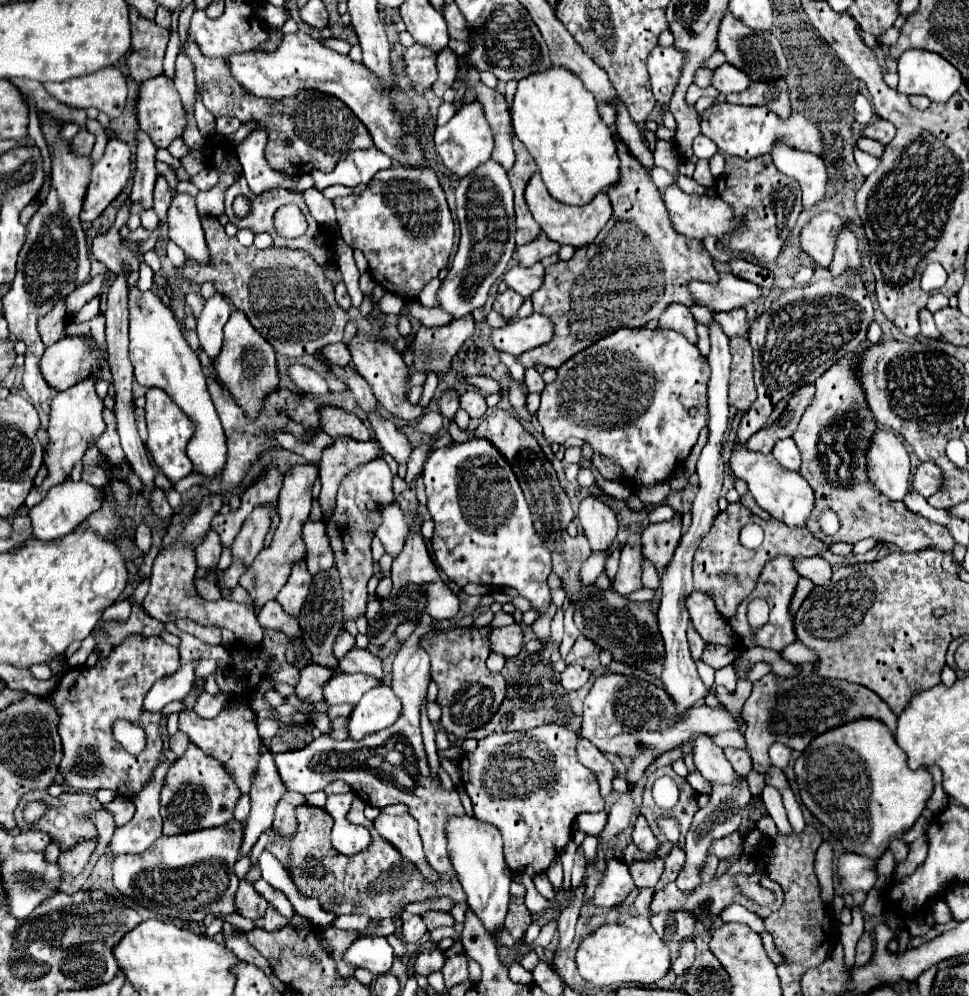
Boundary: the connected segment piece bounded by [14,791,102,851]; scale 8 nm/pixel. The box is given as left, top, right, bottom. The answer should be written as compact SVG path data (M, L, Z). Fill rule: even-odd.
M32 791L32 793L26 793L26 795L20 799L20 805L16 807L14 815L16 815L16 823L18 823L20 829L30 829L30 827L34 825L36 829L42 829L42 831L50 833L50 837L52 837L54 841L58 841L60 847L62 847L62 851L64 851L64 849L72 847L74 843L78 843L80 839L84 839L84 837L94 837L94 835L96 835L96 825L86 817L88 811L96 811L96 809L102 809L102 805L100 805L98 799L96 799L94 795L90 795L90 793L62 793L62 795L54 801L54 797L50 797L46 791ZM32 801L42 801L42 803L46 805L46 815L44 815L42 819L38 819L36 823L26 823L26 821L24 821L24 807L26 807L28 803L32 803Z

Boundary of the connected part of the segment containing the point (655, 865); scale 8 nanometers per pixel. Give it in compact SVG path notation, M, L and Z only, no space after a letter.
M660 859L638 861L638 863L632 863L630 873L632 873L632 879L634 879L636 887L642 889L642 887L654 887L656 881L660 879L660 875L662 875L662 869L664 869L664 863Z

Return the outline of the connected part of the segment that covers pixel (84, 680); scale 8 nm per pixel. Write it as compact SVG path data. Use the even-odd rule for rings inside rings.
M128 635L120 645L114 645L108 657L98 659L92 667L70 669L58 683L58 687L46 697L60 715L58 735L62 739L64 757L60 761L60 775L68 787L76 791L110 789L118 797L134 799L140 789L152 779L162 753L160 721L162 711L144 711L142 701L150 687L166 675L172 675L180 665L180 653L176 647L164 643L160 637ZM116 719L128 719L138 727L144 727L148 743L140 755L128 755L120 743L112 737L112 723Z

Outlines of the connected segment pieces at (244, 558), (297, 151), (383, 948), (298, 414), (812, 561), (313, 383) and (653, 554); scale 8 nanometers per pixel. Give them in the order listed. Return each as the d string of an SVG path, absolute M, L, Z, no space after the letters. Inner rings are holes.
M256 507L248 515L242 531L238 533L238 537L234 539L234 543L230 547L230 549L234 549L234 561L238 559L238 561L242 561L244 567L250 567L254 557L264 547L264 537L270 529L270 517L272 517L272 513L268 507Z
M186 39L186 53L196 65L196 85L204 87L202 101L212 115L234 115L240 121L256 119L258 127L268 127L266 161L276 171L286 171L296 177L308 173L310 169L332 171L350 151L374 145L368 129L348 107L344 107L344 103L340 103L340 99L322 97L318 93L300 93L278 101L254 97L230 77L224 59L204 57L192 39Z
M360 937L342 955L346 963L368 969L372 975L384 975L390 971L394 951L384 937Z
M212 371L212 375L208 375L206 381L208 381L210 397L216 405L216 411L220 415L222 427L224 427L226 437L228 437L228 461L226 461L226 469L224 469L224 477L222 477L222 491L226 491L226 493L234 491L234 487L242 483L244 471L250 465L250 461L254 461L262 451L278 447L272 443L272 439L274 439L272 433L276 429L290 431L296 437L304 437L308 429L320 429L318 407L326 405L322 401L308 399L298 391L280 389L280 391L274 391L272 395L268 395L268 399L264 399L264 411L260 411L260 415L256 419L248 419L248 415L244 415L244 409L236 403L236 399L232 399L230 391L220 383L220 379L216 379L214 371ZM300 425L302 425L302 429L300 429Z
M814 555L814 557L796 557L794 559L794 569L798 571L800 577L810 579L814 585L828 583L828 579L832 575L830 563L824 557L820 557L820 555Z
M288 365L288 377L290 381L304 393L312 393L312 395L324 395L328 393L328 383L322 375L318 375L314 369L304 367L304 365Z
M678 511L670 521L648 525L642 531L642 553L656 565L658 573L662 573L662 569L670 561L680 535L682 535L682 517Z

